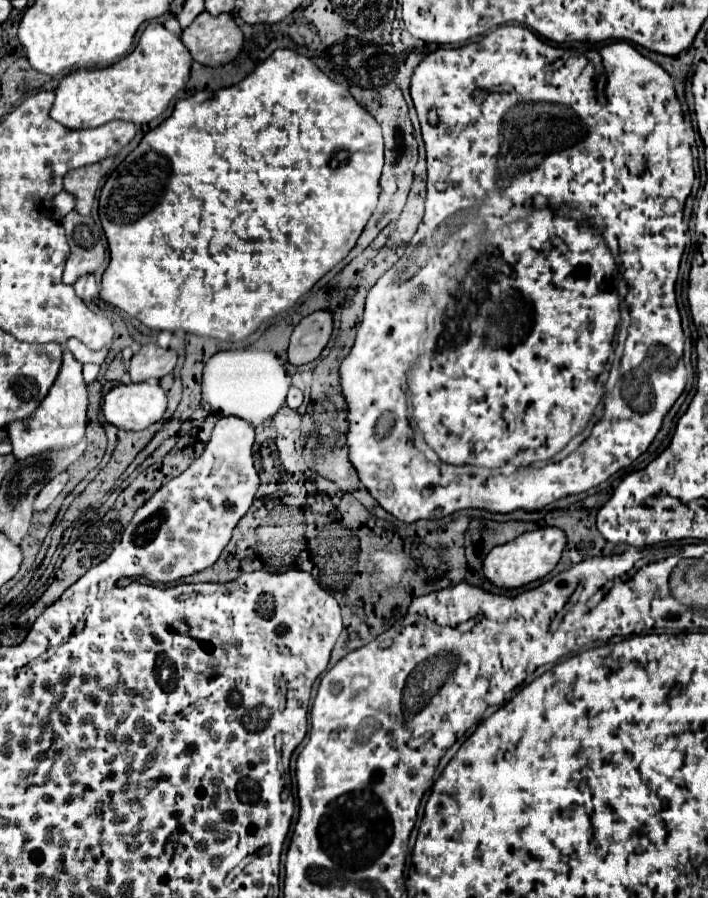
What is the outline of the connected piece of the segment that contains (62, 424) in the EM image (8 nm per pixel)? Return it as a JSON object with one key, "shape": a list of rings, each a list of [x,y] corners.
{"shape":[[[63,350],[63,364],[59,376],[51,386],[47,398],[39,404],[39,410],[35,410],[31,418],[23,422],[11,422],[11,426],[7,426],[15,458],[23,460],[27,456],[41,454],[49,448],[63,448],[77,444],[85,436],[87,406],[89,400],[87,400],[87,384],[83,380],[83,366],[73,358],[69,350]]]}

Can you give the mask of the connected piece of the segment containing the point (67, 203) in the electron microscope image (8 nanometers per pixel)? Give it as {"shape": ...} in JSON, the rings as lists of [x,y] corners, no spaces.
{"shape":[[[61,192],[53,198],[53,210],[51,210],[51,218],[55,218],[57,222],[61,222],[65,218],[67,212],[71,212],[75,206],[75,198],[67,192]]]}

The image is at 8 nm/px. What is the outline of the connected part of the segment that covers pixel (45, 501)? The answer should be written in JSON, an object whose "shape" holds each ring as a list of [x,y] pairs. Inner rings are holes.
{"shape":[[[63,472],[63,474],[59,474],[57,478],[53,478],[39,494],[37,494],[37,498],[35,498],[35,510],[45,510],[45,508],[49,508],[51,504],[53,504],[53,500],[61,494],[61,490],[65,488],[65,484],[67,484],[67,472]]]}

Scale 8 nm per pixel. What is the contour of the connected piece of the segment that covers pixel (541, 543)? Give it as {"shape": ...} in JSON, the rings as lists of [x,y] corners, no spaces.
{"shape":[[[541,528],[535,532],[525,532],[513,542],[493,548],[483,560],[483,574],[497,588],[515,590],[515,588],[527,586],[531,582],[545,578],[557,566],[565,544],[567,544],[567,538],[559,528]]]}

